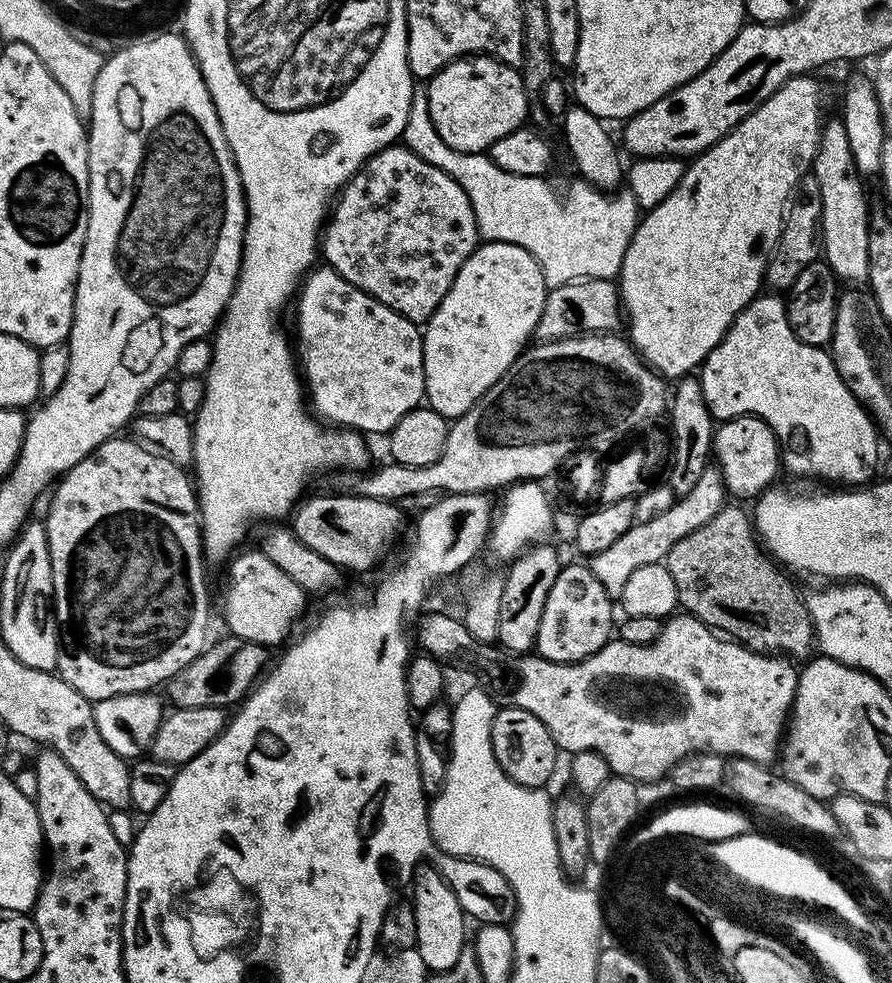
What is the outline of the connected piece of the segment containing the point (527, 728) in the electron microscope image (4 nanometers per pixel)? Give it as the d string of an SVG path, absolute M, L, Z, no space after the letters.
M501 707L490 726L490 742L498 766L523 788L544 788L556 772L556 739L542 722L538 722L538 718L534 718L534 714L530 714L530 710Z

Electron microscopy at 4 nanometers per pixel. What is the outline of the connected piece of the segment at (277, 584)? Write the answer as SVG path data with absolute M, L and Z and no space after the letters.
M260 550L244 551L237 551L227 565L228 589L224 592L224 618L228 628L240 642L283 645L289 639L287 636L291 634L292 627L303 618L309 597L302 586L298 586L289 574L280 570L266 554Z

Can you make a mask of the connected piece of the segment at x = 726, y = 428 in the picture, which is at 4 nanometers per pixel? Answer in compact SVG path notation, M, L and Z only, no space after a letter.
M737 414L723 421L712 433L712 456L715 467L724 477L724 487L729 493L749 502L769 491L772 479L782 472L780 443L774 430L762 418L751 414Z

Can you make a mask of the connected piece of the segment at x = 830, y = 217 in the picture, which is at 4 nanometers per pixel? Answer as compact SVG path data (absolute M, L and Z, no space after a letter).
M834 118L820 129L820 145L812 160L810 175L818 178L818 194L822 194L822 222L820 239L822 256L831 266L837 281L849 280L849 285L860 286L868 279L868 196L856 169L854 145L846 136L846 126Z

